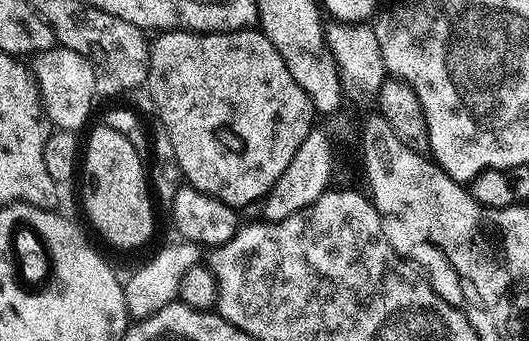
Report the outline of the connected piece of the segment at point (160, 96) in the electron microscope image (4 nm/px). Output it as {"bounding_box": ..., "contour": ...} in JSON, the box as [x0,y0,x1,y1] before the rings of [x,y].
{"bounding_box":[146,28,318,207],"contour":[[[259,28],[230,33],[164,31],[150,45],[146,86],[159,109],[158,121],[170,133],[184,180],[189,186],[233,207],[263,202],[274,183],[290,167],[302,139],[318,117],[312,99],[294,79],[286,59]]]}

